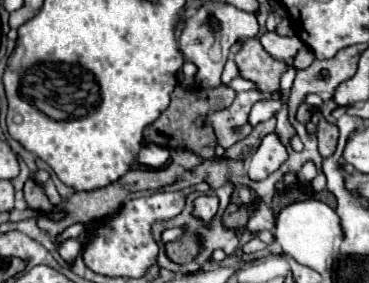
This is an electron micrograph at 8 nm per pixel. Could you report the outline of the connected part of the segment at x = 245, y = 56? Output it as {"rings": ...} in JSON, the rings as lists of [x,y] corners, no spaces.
{"rings":[[[248,39],[242,51],[236,53],[234,63],[240,77],[254,83],[254,89],[264,93],[276,93],[280,89],[280,79],[288,69],[288,63],[270,57],[258,39]]]}

